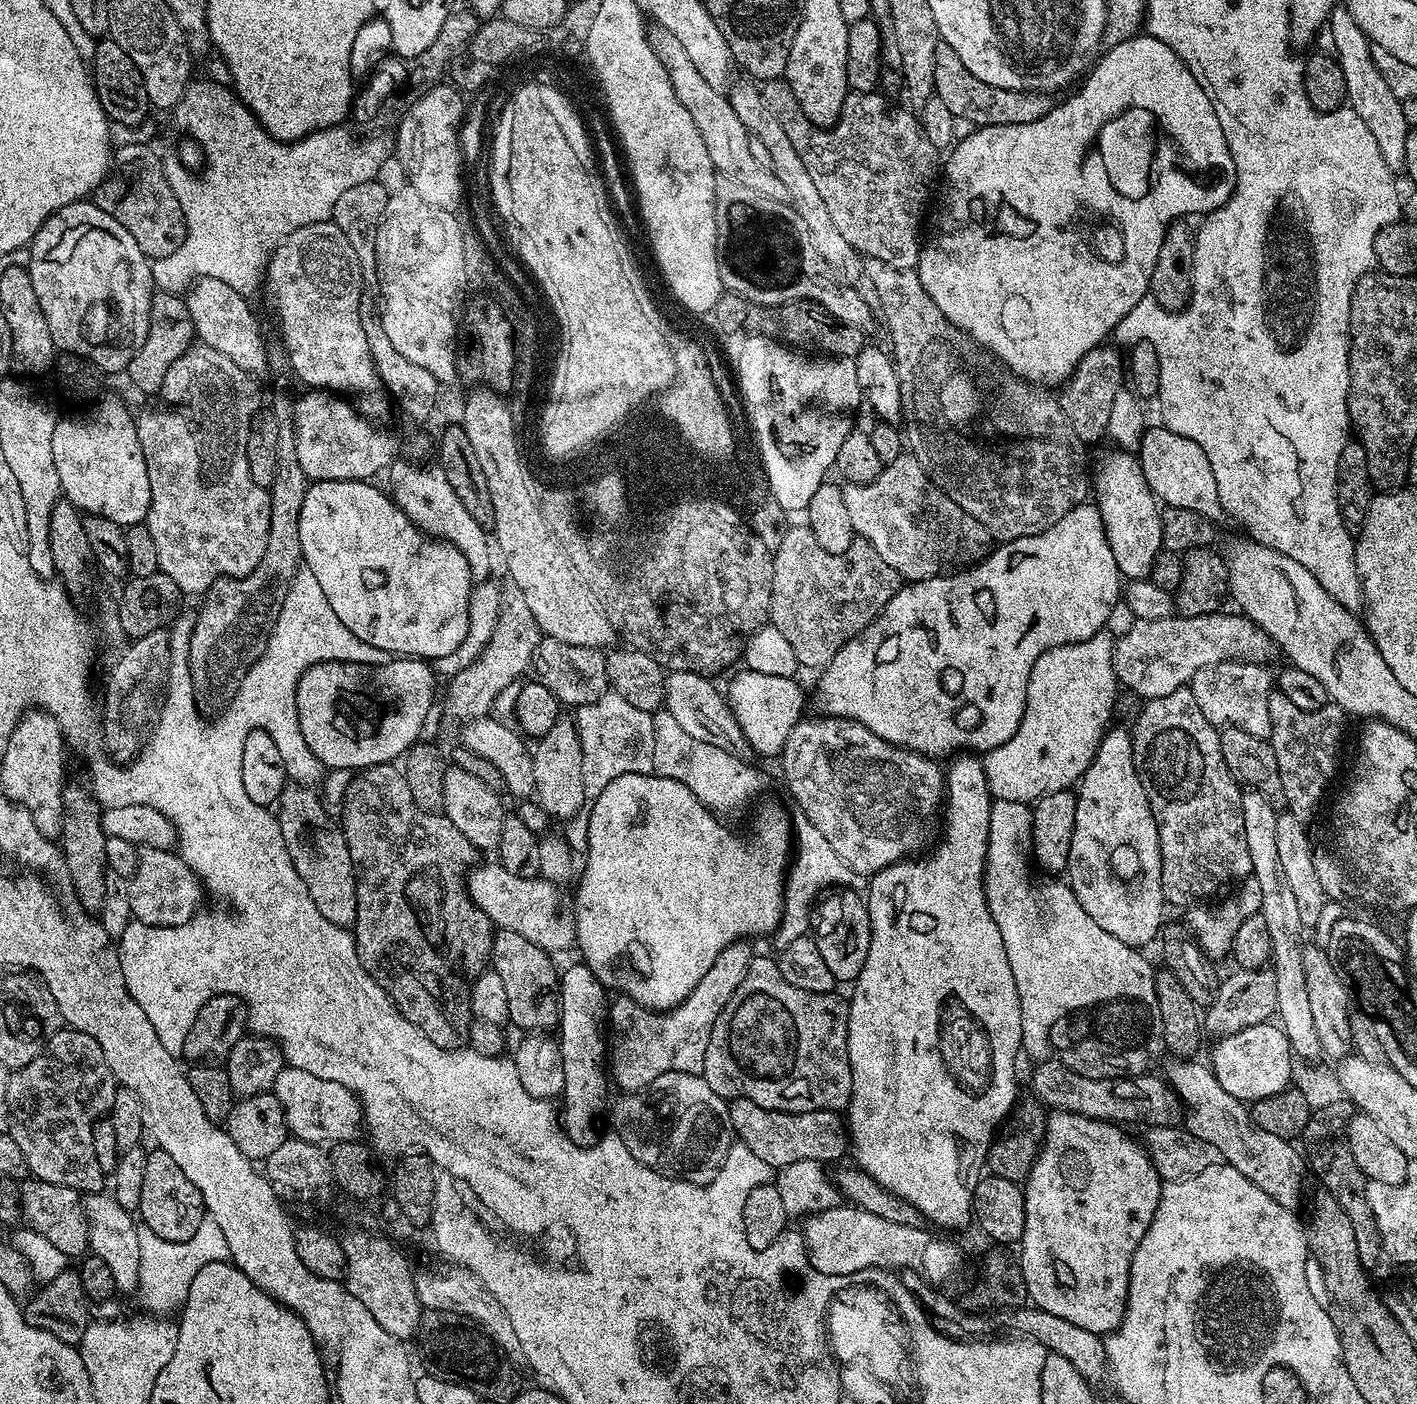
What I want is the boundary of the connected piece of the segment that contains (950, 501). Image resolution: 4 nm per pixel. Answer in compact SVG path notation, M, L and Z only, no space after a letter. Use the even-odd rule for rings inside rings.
M901 454L887 461L881 467L878 478L869 484L844 484L842 491L846 502L846 511L850 514L850 526L859 539L870 542L874 550L894 570L898 570L901 581L929 580L941 575L945 570L956 570L961 566L980 563L994 547L994 538L954 498L950 498L929 476L928 471L911 454Z

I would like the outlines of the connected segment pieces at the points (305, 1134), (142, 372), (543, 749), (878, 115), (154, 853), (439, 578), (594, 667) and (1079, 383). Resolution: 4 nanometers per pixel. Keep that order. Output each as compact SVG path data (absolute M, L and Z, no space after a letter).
M286 1066L272 1084L271 1092L278 1098L278 1102L282 1102L288 1131L297 1140L331 1146L345 1144L347 1140L356 1140L359 1132L361 1135L365 1119L360 1098L355 1092L342 1086L342 1082L330 1082L310 1070Z
M157 291L152 297L150 306L150 326L146 330L146 342L142 342L142 350L138 350L134 358L130 358L126 369L129 382L140 392L159 393L162 382L166 382L166 370L170 370L170 366L174 366L174 362L178 362L178 358L182 358L182 354L186 354L186 350L192 347L195 335L196 331L194 322L190 318L187 299L180 294Z
M561 718L550 726L550 731L535 741L531 749L534 766L535 799L540 799L544 812L559 822L567 822L582 810L584 794L584 756L580 735L571 719Z
M783 79L770 80L763 85L764 101L770 110L782 122L782 130L786 130L786 138L790 138L790 146L798 150L798 158L802 158L814 187L826 202L826 211L830 214L834 226L858 250L861 256L869 260L886 262L886 266L915 269L922 251L922 232L920 236L920 219L924 216L924 203L932 192L932 183L937 183L938 173L942 168L942 156L935 146L926 138L919 119L911 111L899 112L891 108L880 97L879 91L849 91L846 102L842 106L842 114L830 128L818 128L811 124L802 114L798 106L798 98L790 90Z
M147 846L141 847L138 870L132 875L128 885L130 886L130 910L135 923L167 928L182 926L201 911L201 882L175 851L167 852Z
M318 480L309 483L306 498L302 498L302 514L298 514L298 542L303 567L314 570L314 578L322 586L322 594L326 594L326 602L330 602L334 614L342 621L342 626L354 634L354 638L362 638L370 646L378 650L386 650L396 658L419 658L425 662L433 662L446 654L453 654L462 644L467 634L467 623L470 620L470 596L474 585L470 568L463 554L453 544L445 540L433 539L416 527L407 514L396 505L392 496L383 488L375 488L375 483L366 480Z
M544 636L533 652L530 676L535 683L546 686L546 690L557 696L564 706L592 704L610 688L606 674L606 655L601 649L570 646L570 642L562 642L549 636Z
M1101 346L1087 352L1058 392L1062 410L1066 418L1070 418L1070 426L1074 426L1074 434L1078 434L1078 438L1086 446L1099 445L1101 443L1099 440L1109 435L1110 410L1113 409L1114 398L1126 384L1124 360L1119 356L1121 353L1115 347L1112 347L1113 349L1108 347Z

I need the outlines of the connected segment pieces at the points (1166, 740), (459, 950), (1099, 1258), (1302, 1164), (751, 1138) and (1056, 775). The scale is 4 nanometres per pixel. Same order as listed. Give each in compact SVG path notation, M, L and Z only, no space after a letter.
M1191 687L1179 688L1174 690L1174 694L1154 698L1143 706L1145 708L1136 716L1136 725L1130 728L1135 750L1134 764L1158 826L1164 899L1169 905L1177 904L1184 910L1211 901L1208 899L1227 884L1235 885L1252 875L1246 830L1242 830L1242 788L1222 758L1217 725L1212 724L1202 710L1198 710Z
M395 763L390 764L379 764L373 768L365 768L363 770L357 771L356 776L348 784L348 789L344 792L344 817L341 820L338 820L339 827L344 833L344 840L348 843L348 849L350 850L350 858L352 863L356 866L356 922L354 925L354 939L356 941L356 953L358 958L362 962L362 966L370 974L370 978L374 978L374 982L378 982L378 986L382 986L382 990L386 995L388 995L393 1002L396 1004L397 1010L400 1011L403 1016L405 1016L408 1021L411 1022L414 1026L418 1026L422 1030L422 1034L426 1034L426 1038L430 1038L430 1042L434 1042L434 1046L439 1048L463 1048L469 1043L468 1028L471 1026L471 1022L474 1019L472 1014L472 1007L470 1006L470 994L472 993L472 984L480 976L481 972L485 971L489 967L491 958L492 958L492 938L494 935L494 925L492 919L481 908L478 907L475 902L468 897L466 891L466 867L464 864L471 865L472 859L475 856L478 856L478 850L474 847L473 844L468 841L466 834L462 834L462 830L458 830L458 826L454 826L454 822L450 822L447 816L443 814L437 814L432 810L425 810L419 808L414 802L414 798L410 794L410 786L406 786L406 778L404 777L403 771Z
M1049 1111L1044 1122L1044 1143L1040 1145L1040 1153L1036 1156L1027 1180L1022 1184L1026 1202L1026 1226L1022 1238L1018 1241L1018 1249L1020 1248L1018 1263L1024 1275L1029 1301L1035 1307L1046 1310L1050 1314L1058 1314L1058 1318L1066 1318L1066 1322L1074 1322L1074 1326L1085 1324L1099 1337L1113 1332L1122 1322L1128 1301L1130 1266L1134 1258L1134 1250L1138 1250L1138 1242L1142 1242L1146 1230L1150 1230L1154 1210L1158 1210L1158 1198L1162 1187L1158 1170L1152 1165L1152 1157L1148 1155L1145 1145L1141 1141L1139 1144L1134 1137L1127 1136L1124 1132L1127 1131L1121 1125L1114 1124L1110 1120L1095 1120L1073 1112Z
M1196 1058L1173 1059L1166 1073L1168 1083L1186 1109L1182 1116L1183 1127L1202 1138L1202 1142L1218 1146L1224 1163L1238 1170L1238 1174L1250 1178L1250 1182L1254 1182L1262 1194L1270 1194L1278 1206L1299 1209L1305 1195L1303 1180L1304 1172L1306 1176L1306 1157L1303 1151L1293 1141L1283 1140L1278 1138L1278 1134L1270 1134L1270 1130L1256 1127L1246 1104L1228 1094L1211 1067L1198 1061Z
M735 1098L729 1103L730 1122L735 1139L745 1144L762 1162L774 1170L790 1166L790 1162L803 1160L840 1160L850 1148L846 1120L839 1111L779 1112L758 1106L746 1098Z
M1102 631L1090 638L1086 638L1086 642L1074 642L1066 646L1051 648L1050 650L1046 650L1046 654L1042 654L1038 658L1038 662L1034 662L1034 666L1030 670L1030 682L1026 686L1026 710L1022 714L1022 722L1018 726L1014 738L1010 738L1010 742L1006 742L1002 746L994 746L994 750L983 753L982 756L984 773L986 774L986 782L988 783L988 793L992 797L998 800L1005 800L1006 802L1022 802L1023 804L1031 805L1033 802L1041 800L1046 794L1069 791L1079 781L1080 777L1084 775L1084 771L1090 766L1090 762L1102 742L1104 733L1108 731L1110 725L1113 723L1112 711L1116 708L1116 688L1118 689L1116 678L1116 645L1113 637L1110 638L1108 635L1107 631Z

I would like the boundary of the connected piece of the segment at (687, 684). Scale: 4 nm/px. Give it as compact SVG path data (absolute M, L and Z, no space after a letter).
M676 671L669 673L664 679L664 708L681 724L686 734L700 742L708 742L712 746L723 748L728 753L742 756L749 751L742 728L738 726L728 708L723 693L718 692L709 677L692 671Z

